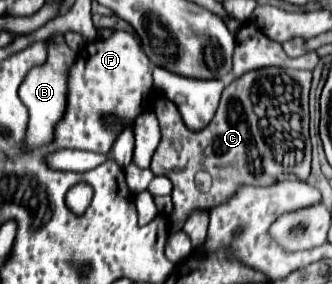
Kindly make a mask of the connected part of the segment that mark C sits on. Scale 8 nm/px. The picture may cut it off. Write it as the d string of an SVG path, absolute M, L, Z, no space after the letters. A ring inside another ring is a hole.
M272 66L246 72L224 88L214 120L200 132L190 132L186 128L178 108L168 98L160 94L150 98L162 130L162 140L152 156L152 172L170 178L174 184L174 230L182 228L192 210L210 210L214 204L226 202L242 184L268 186L282 178L306 180L310 176L310 80L310 70L284 70ZM200 170L212 176L212 186L208 192L200 192L194 184L194 176Z

